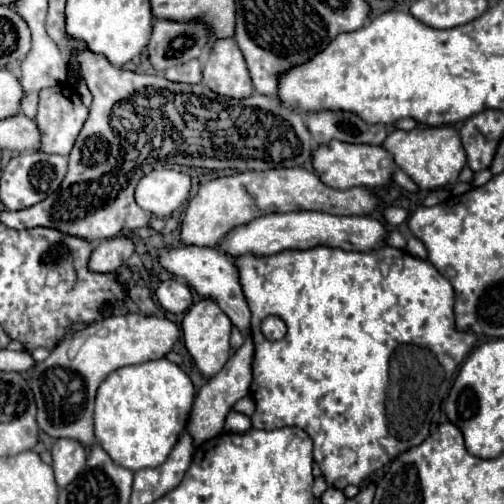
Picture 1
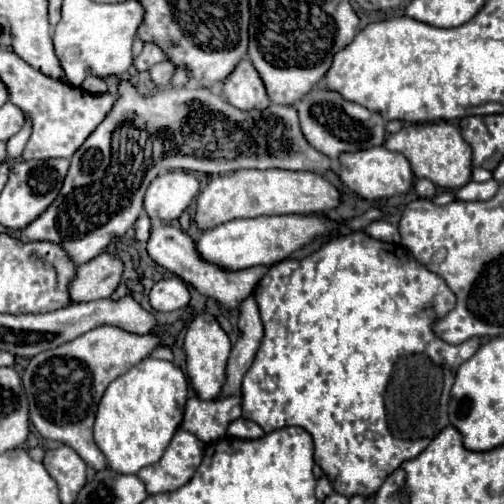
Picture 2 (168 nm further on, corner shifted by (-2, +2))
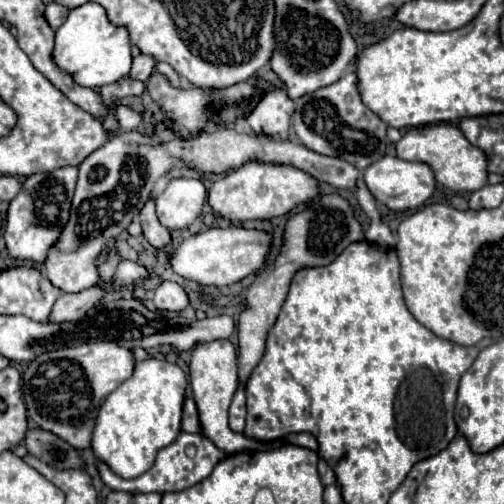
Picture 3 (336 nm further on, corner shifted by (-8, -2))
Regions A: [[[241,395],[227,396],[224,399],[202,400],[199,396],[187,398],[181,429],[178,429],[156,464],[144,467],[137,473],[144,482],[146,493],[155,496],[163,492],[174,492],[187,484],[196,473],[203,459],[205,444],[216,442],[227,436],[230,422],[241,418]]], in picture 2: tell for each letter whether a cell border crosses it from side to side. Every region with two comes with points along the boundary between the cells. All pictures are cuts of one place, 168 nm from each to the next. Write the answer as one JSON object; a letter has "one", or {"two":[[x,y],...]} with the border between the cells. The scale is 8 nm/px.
{"A":{"two":[[181,429],[190,431],[205,443]]}}

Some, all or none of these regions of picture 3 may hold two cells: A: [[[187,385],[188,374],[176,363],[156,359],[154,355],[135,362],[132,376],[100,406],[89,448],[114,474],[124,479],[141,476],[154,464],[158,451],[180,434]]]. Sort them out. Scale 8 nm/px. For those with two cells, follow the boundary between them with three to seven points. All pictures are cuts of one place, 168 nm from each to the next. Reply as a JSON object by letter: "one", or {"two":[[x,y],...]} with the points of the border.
{"A":"one"}

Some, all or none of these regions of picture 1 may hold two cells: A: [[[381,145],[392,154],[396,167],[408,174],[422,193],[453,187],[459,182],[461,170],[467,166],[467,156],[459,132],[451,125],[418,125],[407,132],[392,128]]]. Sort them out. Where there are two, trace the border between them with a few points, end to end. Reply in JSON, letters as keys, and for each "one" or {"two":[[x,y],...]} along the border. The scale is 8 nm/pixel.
{"A":"one"}

